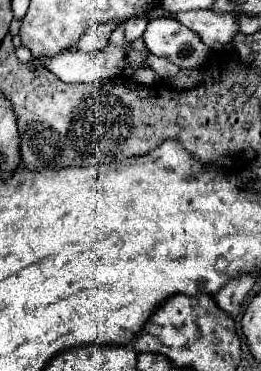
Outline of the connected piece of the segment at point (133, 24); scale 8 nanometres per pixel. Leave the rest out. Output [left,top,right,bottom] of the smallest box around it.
[123,17,147,42]

